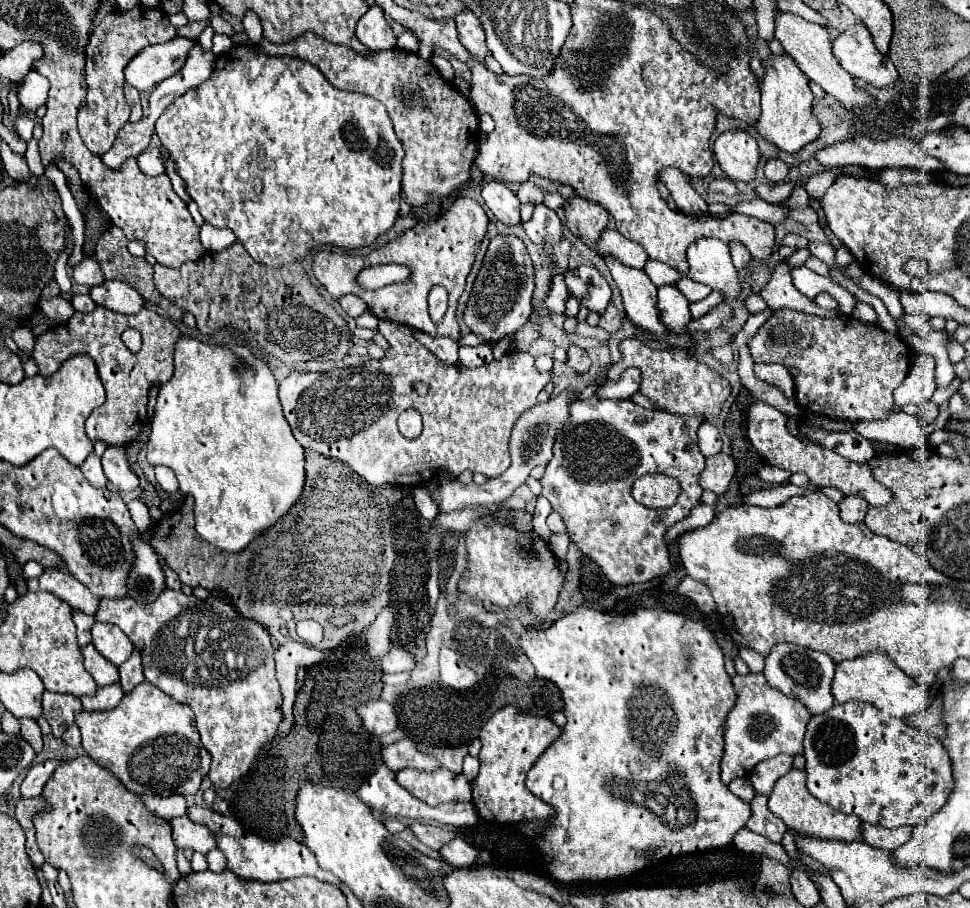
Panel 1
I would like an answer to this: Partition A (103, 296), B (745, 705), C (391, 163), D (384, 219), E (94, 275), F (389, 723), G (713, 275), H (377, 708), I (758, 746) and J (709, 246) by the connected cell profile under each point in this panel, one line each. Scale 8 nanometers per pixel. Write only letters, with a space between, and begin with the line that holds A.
A
B I
C D
E
F H
G J

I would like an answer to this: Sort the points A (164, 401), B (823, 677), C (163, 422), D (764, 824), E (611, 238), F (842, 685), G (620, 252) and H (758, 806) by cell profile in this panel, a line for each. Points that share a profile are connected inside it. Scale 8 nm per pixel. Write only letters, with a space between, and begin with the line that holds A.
A C
B
D H
E G
F

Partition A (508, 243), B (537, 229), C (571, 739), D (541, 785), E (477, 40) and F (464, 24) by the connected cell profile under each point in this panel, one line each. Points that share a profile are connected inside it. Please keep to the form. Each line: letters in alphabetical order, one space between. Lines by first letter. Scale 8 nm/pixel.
A
B
C D
E F

